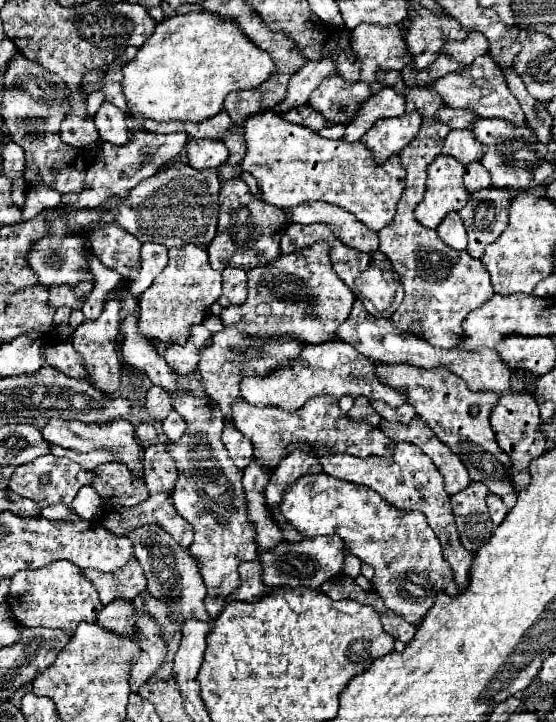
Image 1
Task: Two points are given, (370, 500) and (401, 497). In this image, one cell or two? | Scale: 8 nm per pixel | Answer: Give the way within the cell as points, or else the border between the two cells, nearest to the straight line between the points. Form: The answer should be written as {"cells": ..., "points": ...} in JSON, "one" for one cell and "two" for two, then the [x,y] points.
{"cells":"two","points":[[338,478],[370,487],[388,503],[398,507],[398,509],[423,513],[429,526]]}

